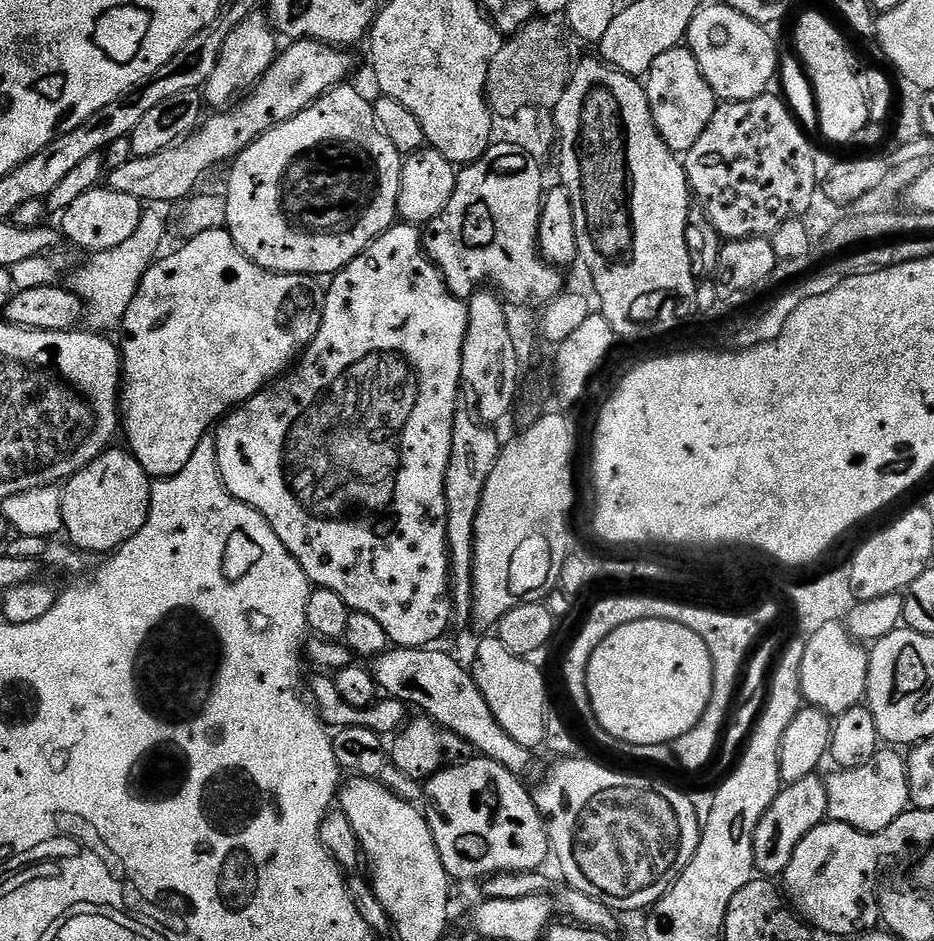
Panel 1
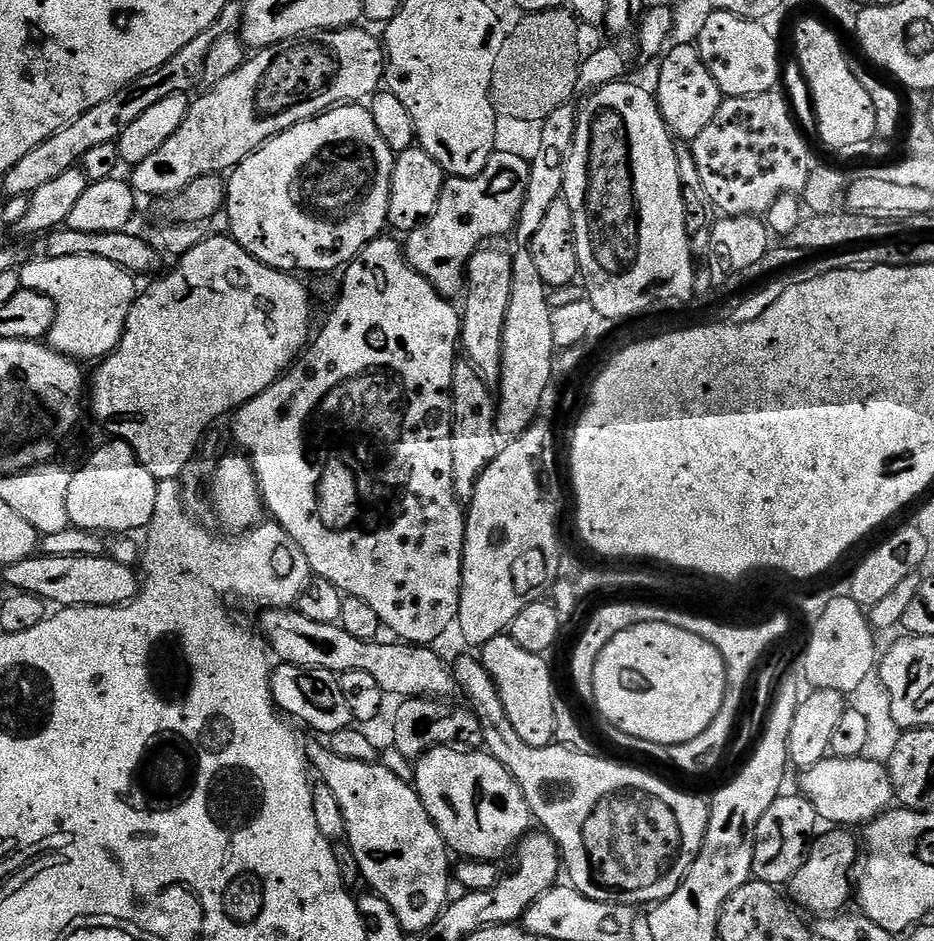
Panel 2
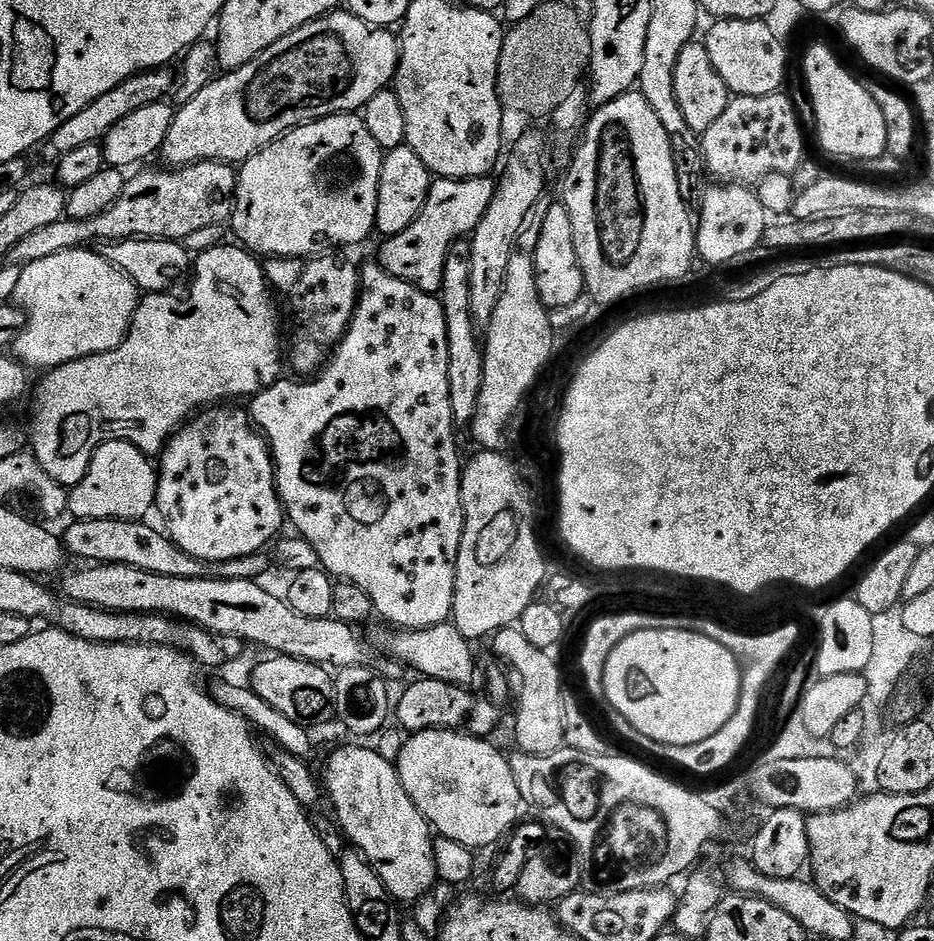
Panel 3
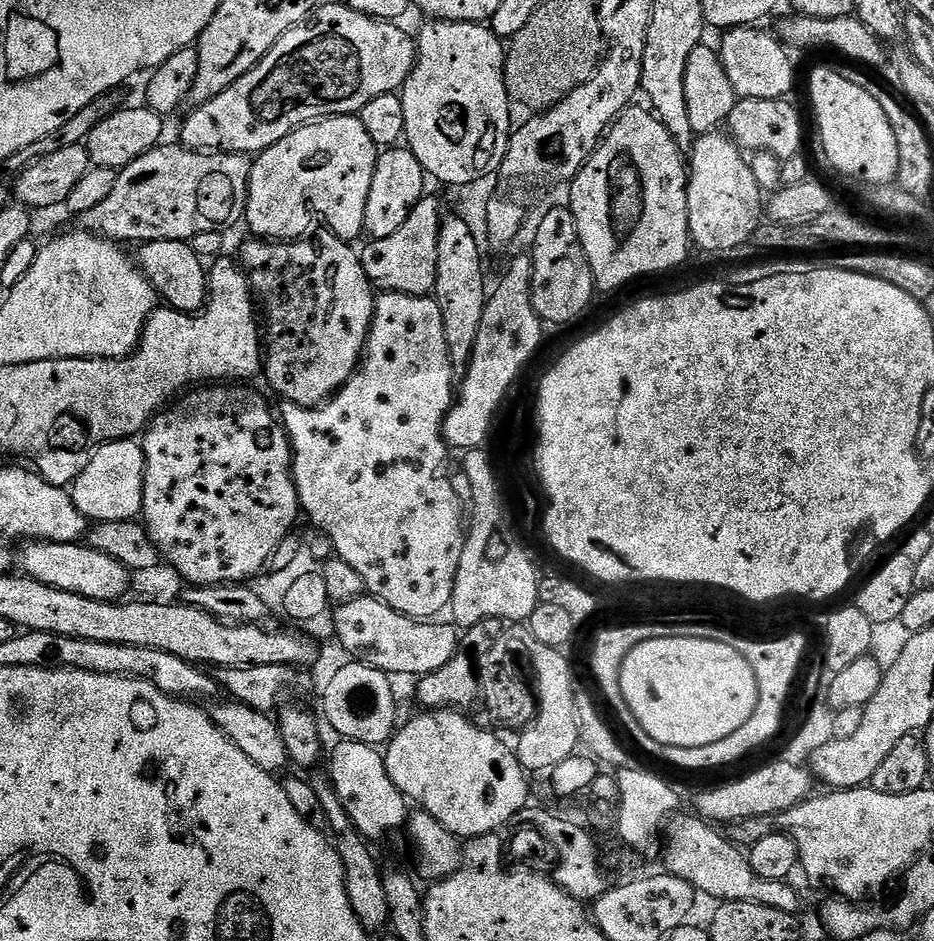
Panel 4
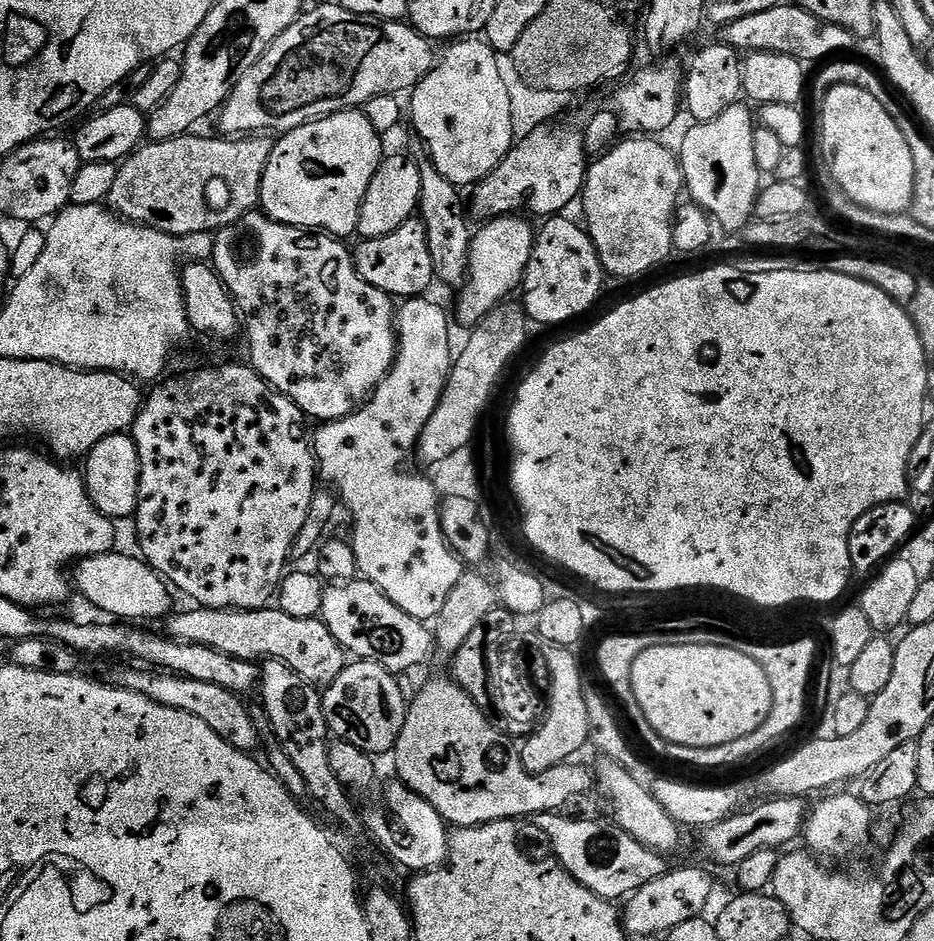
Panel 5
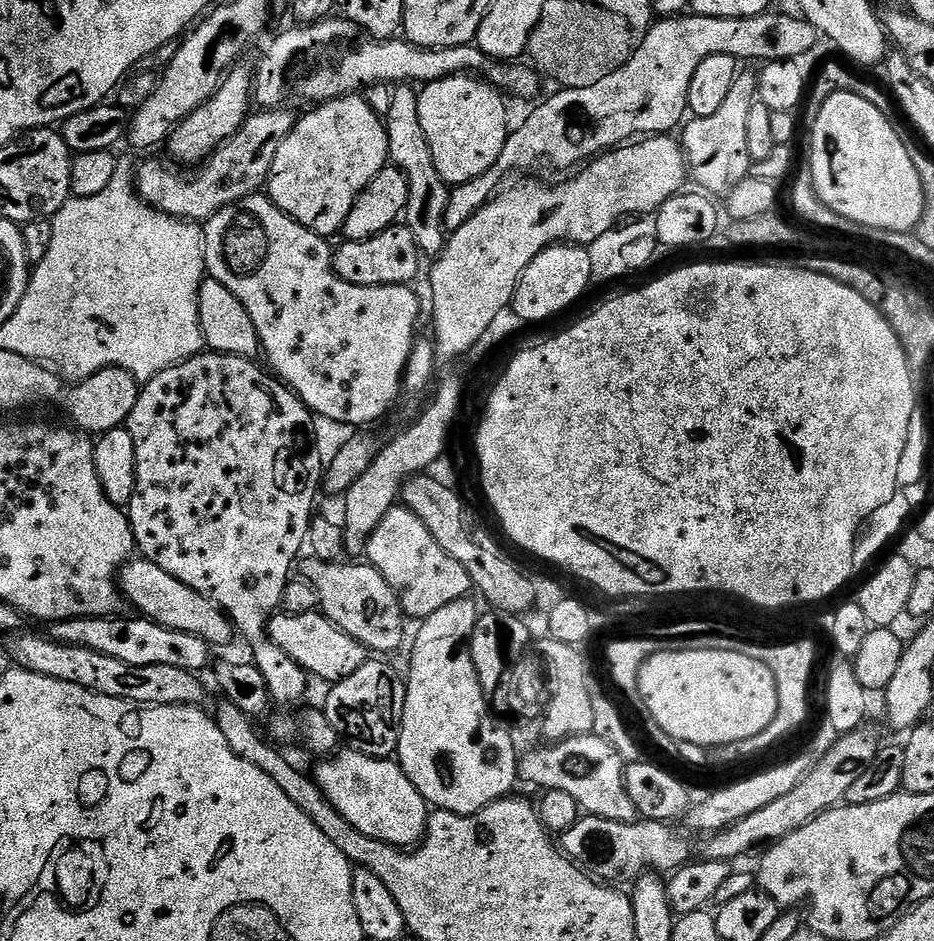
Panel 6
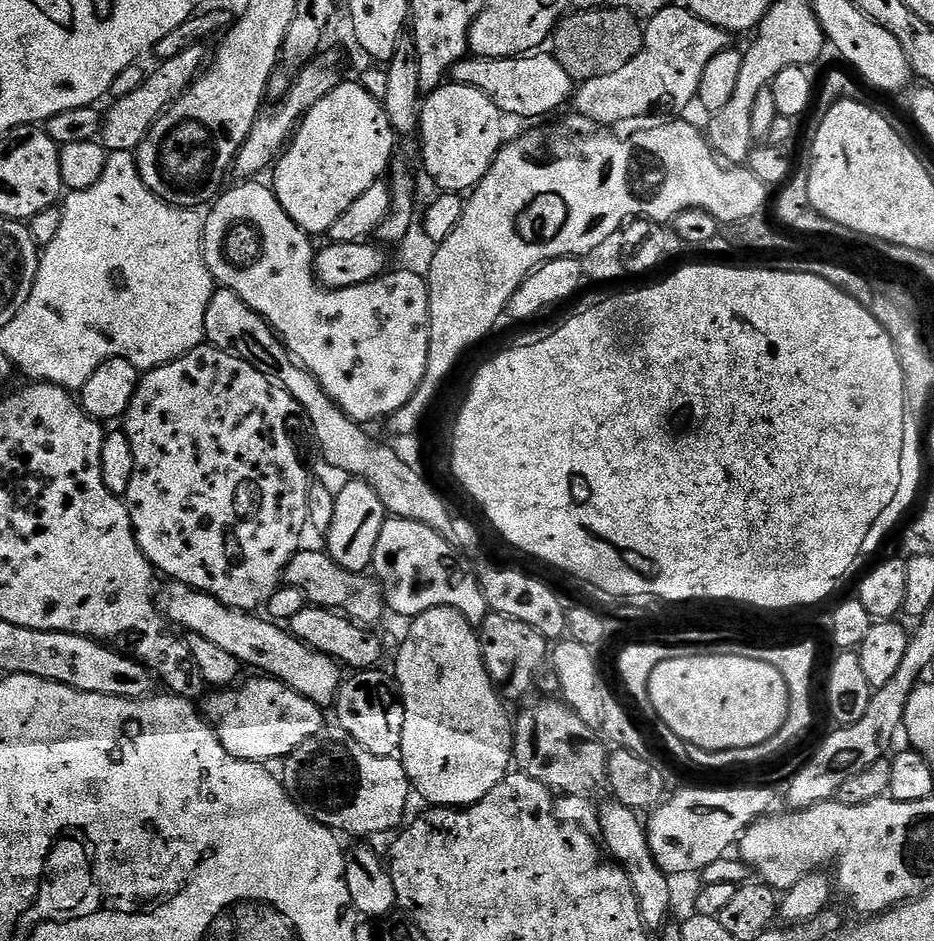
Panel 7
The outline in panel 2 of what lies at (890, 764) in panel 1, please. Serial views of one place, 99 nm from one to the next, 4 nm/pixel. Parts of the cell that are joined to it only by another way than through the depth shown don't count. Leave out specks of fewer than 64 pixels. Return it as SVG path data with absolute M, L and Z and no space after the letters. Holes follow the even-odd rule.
M829 755L822 762L818 762L813 768L801 771L799 795L805 796L814 806L817 817L824 820L828 826L852 826L860 824L867 826L873 820L879 818L884 812L893 807L894 797L892 795L892 783L888 773L887 763L867 760L866 757L855 756L854 758L838 758Z

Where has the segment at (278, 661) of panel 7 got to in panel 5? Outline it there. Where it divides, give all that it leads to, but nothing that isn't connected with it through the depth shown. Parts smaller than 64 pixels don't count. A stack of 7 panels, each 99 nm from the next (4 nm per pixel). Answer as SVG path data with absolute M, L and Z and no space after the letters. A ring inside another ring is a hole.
M113 550L104 552L101 556L83 557L75 565L75 591L81 592L98 611L105 612L108 615L105 617L115 618L120 622L148 622L144 620L160 619L163 621L173 611L173 593L165 577L154 570L147 560L136 556L127 556L124 552Z

